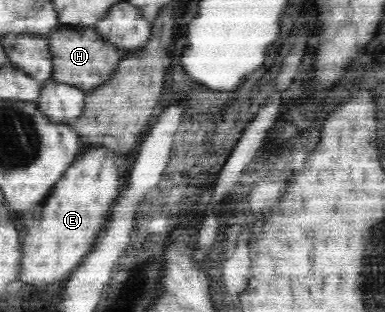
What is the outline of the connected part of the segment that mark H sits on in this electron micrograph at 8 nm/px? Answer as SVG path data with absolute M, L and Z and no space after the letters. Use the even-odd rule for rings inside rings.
M92 26L69 27L69 29L65 27L61 31L59 29L61 27L47 35L52 55L52 78L57 83L67 83L79 89L95 89L112 78L111 75L115 73L123 56L117 46L106 43ZM73 29L79 29L79 31L73 31Z

